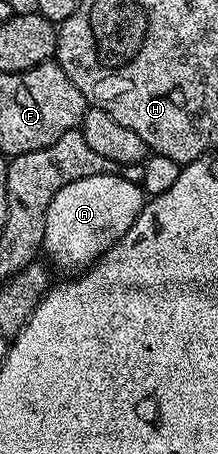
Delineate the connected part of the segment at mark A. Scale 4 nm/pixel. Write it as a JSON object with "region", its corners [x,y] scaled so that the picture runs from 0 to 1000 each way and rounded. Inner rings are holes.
{"region":[[[436,385],[321,399],[229,443],[211,460],[197,551],[243,581],[298,588],[312,601],[399,593],[482,562],[615,496],[651,469],[670,432],[647,405],[578,399],[555,385]]]}

